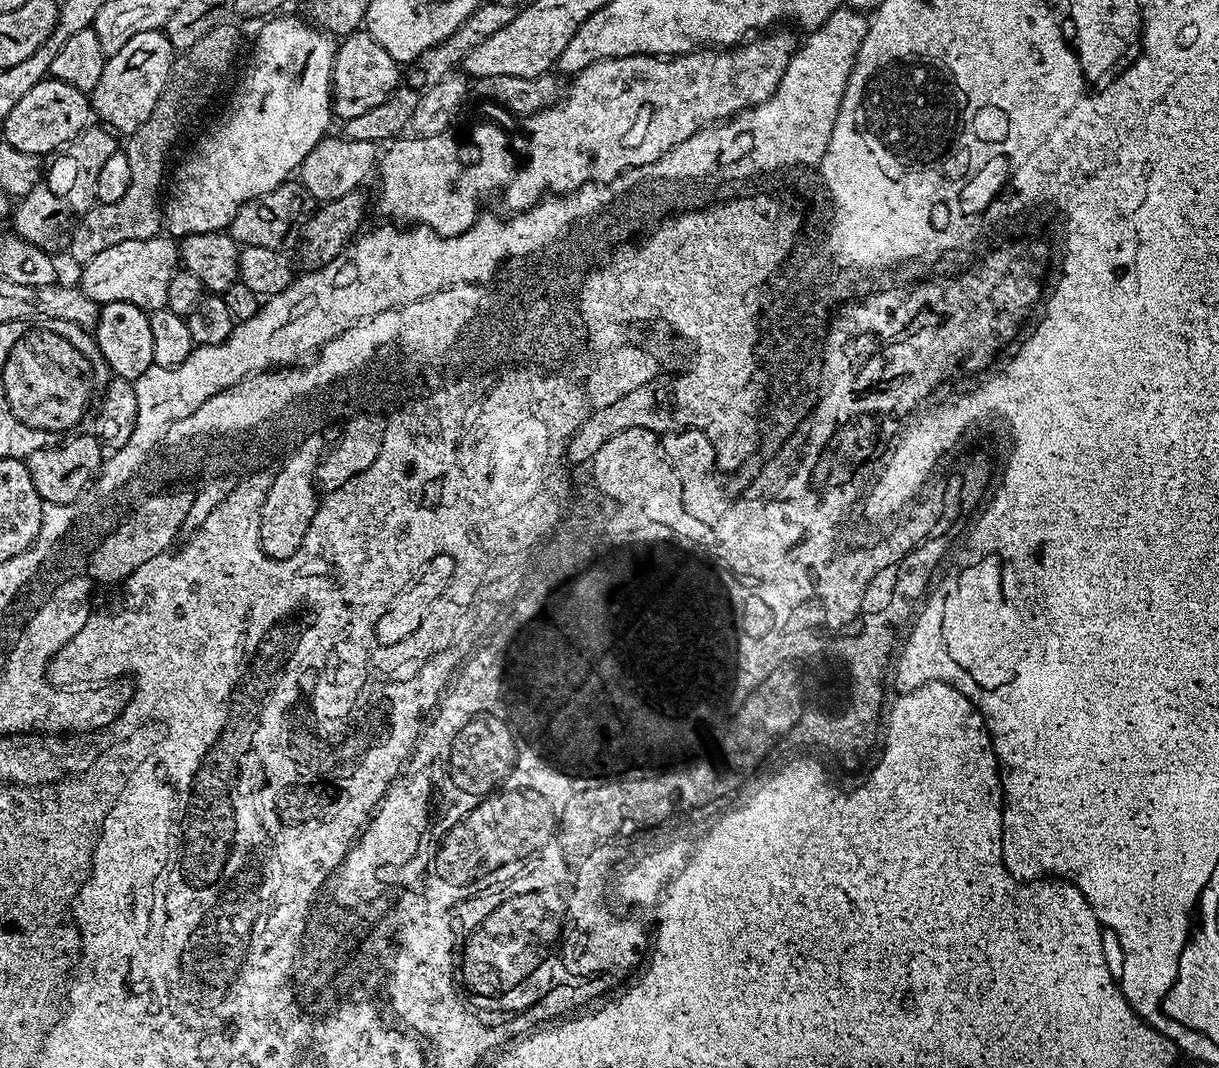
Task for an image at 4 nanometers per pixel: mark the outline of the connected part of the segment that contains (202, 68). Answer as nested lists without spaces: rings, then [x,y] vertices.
[[[221,22],[216,25],[210,34],[204,35],[190,46],[189,49],[181,51],[172,61],[172,73],[164,87],[164,93],[158,98],[154,106],[154,114],[138,126],[127,137],[128,147],[123,149],[123,154],[129,159],[130,180],[129,186],[122,198],[111,203],[95,203],[92,209],[87,212],[78,222],[74,234],[70,238],[66,252],[77,260],[77,265],[82,266],[90,262],[97,254],[102,254],[102,250],[110,250],[110,246],[118,246],[118,242],[134,242],[142,238],[154,238],[161,235],[165,227],[164,213],[162,211],[162,195],[160,196],[160,187],[165,187],[166,172],[164,176],[164,167],[168,164],[168,151],[172,148],[172,143],[176,140],[176,135],[211,102],[216,96],[216,91],[220,88],[220,83],[224,80],[224,75],[232,68],[232,63],[236,60],[236,47],[240,44],[240,32],[229,22]]]

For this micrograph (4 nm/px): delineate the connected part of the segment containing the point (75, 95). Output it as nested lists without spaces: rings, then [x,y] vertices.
[[[45,78],[23,96],[22,102],[10,110],[10,114],[2,121],[2,138],[14,150],[29,152],[35,156],[55,153],[63,149],[64,145],[83,132],[90,124],[90,100],[87,95],[74,86],[61,80]]]

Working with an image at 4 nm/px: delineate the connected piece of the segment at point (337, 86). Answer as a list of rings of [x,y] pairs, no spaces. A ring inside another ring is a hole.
[[[357,30],[339,41],[332,67],[332,111],[341,121],[358,118],[374,106],[382,106],[396,89],[402,75],[401,65],[396,63],[367,30]]]

